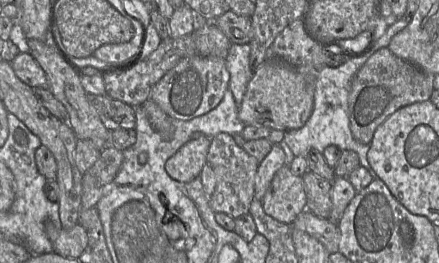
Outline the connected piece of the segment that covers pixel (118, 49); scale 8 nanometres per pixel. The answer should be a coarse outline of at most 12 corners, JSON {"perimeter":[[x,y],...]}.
{"perimeter":[[132,16],[135,35],[129,42],[105,44],[96,58],[113,68],[130,63],[142,42],[143,24]]}

